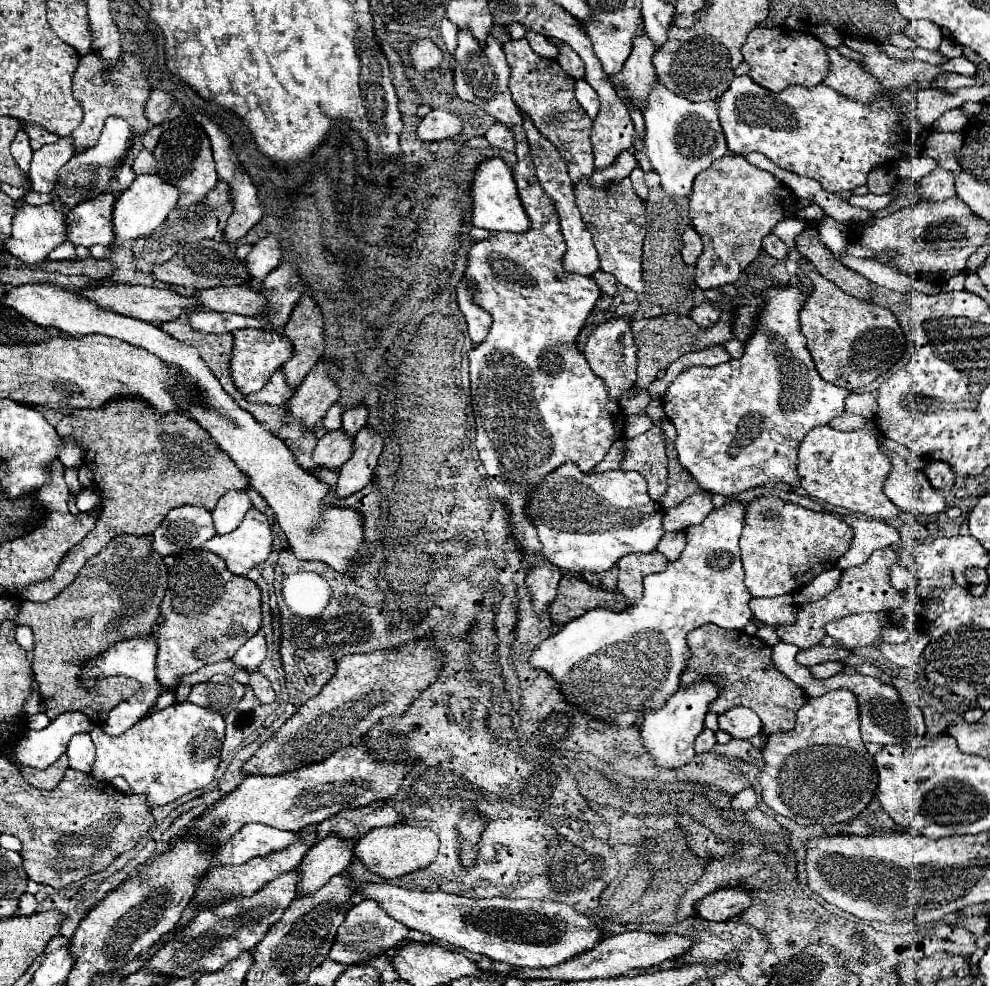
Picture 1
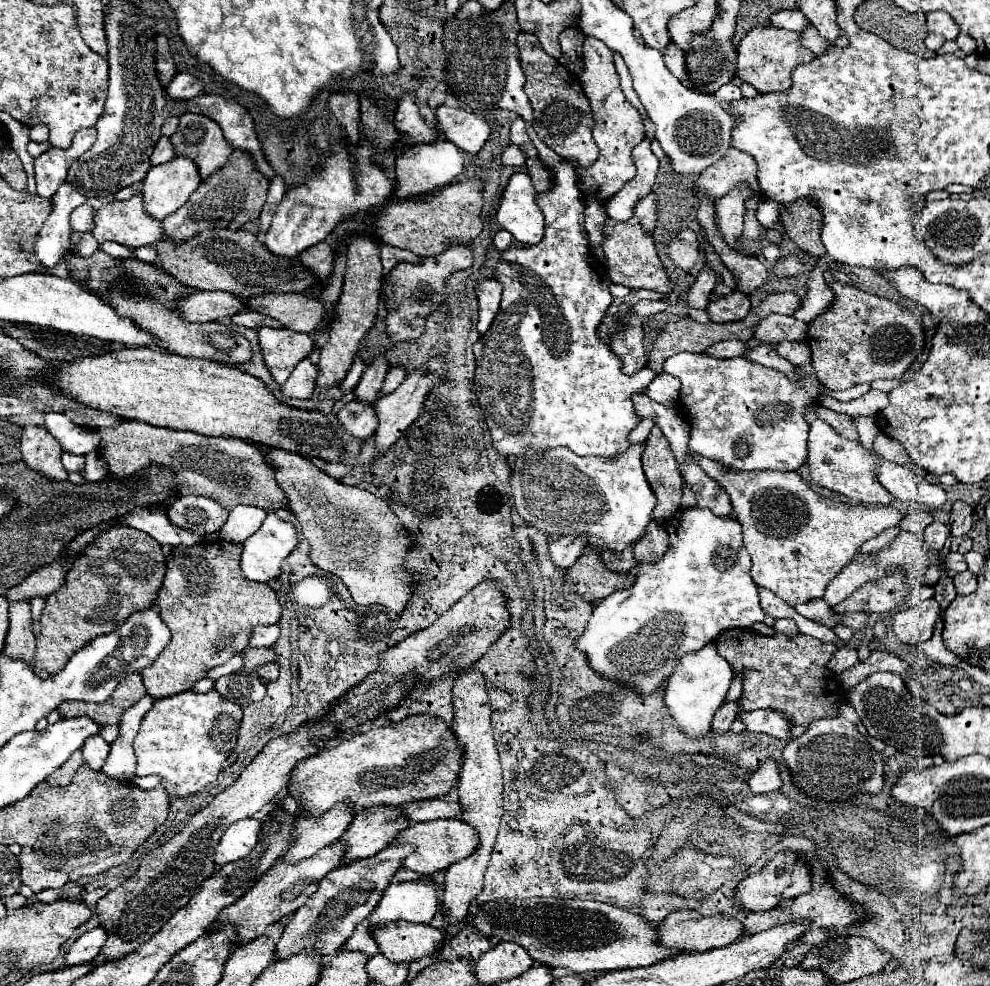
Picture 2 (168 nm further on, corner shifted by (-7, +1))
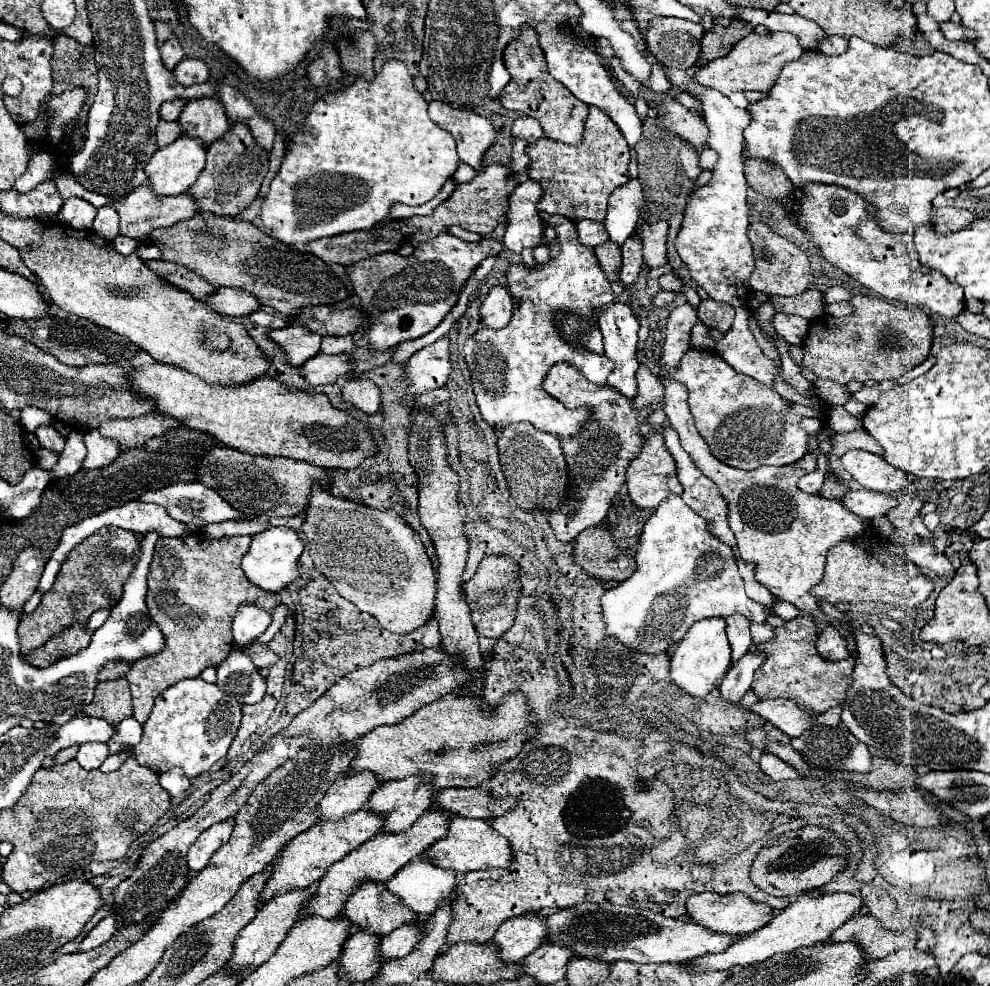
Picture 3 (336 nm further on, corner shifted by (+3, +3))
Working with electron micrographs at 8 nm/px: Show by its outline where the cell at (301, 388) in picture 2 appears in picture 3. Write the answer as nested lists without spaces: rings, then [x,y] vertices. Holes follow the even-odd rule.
[[[318,353],[316,357],[308,359],[308,363],[304,363],[300,369],[306,381],[310,381],[312,385],[324,385],[324,383],[336,383],[340,375],[350,373],[354,369],[354,361],[346,353],[338,355]]]

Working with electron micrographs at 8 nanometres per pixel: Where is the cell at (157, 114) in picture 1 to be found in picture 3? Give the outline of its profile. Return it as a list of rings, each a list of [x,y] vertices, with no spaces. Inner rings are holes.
[[[182,59],[174,69],[176,81],[182,85],[194,85],[194,83],[206,83],[208,81],[208,67],[200,59]]]

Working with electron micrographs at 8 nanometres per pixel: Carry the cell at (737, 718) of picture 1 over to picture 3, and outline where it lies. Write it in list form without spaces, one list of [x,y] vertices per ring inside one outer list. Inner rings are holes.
[[[768,699],[758,701],[750,707],[760,717],[774,723],[780,731],[784,731],[790,737],[800,737],[804,731],[812,729],[816,725],[816,715],[810,715],[802,707],[798,707],[792,699]]]

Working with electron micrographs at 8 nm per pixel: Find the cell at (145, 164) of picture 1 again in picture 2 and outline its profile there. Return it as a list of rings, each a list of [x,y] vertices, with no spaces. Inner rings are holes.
[[[160,137],[160,141],[154,147],[154,153],[150,157],[150,163],[152,165],[162,165],[162,163],[170,161],[172,157],[174,157],[174,147],[170,145],[170,139],[168,137]]]

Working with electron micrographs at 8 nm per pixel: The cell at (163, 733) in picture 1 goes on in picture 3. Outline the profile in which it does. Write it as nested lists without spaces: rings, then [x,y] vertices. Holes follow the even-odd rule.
[[[200,677],[182,679],[172,685],[160,699],[144,723],[142,741],[134,747],[134,757],[140,765],[164,773],[172,767],[184,769],[192,779],[208,771],[218,759],[226,757],[242,719],[242,705],[226,695],[218,685],[210,685]]]

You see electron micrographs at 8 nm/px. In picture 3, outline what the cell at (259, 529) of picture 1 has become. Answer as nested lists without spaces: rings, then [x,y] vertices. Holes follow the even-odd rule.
[[[270,527],[264,533],[258,533],[252,537],[252,545],[242,559],[242,569],[254,585],[274,591],[274,593],[280,593],[292,581],[302,577],[302,571],[298,565],[302,551],[304,551],[304,543],[300,541],[296,531],[292,531],[288,527]]]

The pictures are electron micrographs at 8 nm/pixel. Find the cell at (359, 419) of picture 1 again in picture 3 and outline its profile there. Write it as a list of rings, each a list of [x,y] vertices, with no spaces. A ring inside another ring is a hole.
[[[444,231],[416,247],[408,257],[388,251],[344,267],[352,289],[360,297],[360,305],[372,319],[368,327],[370,349],[382,351],[430,333],[456,305],[458,293],[466,285],[472,271],[486,257],[498,255],[500,251],[502,243],[498,239],[488,237],[480,243],[470,243]]]

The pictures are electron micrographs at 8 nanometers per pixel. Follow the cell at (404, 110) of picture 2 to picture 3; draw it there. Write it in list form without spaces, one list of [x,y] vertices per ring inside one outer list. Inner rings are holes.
[[[388,59],[374,79],[358,77],[348,87],[324,93],[312,105],[312,119],[306,119],[306,137],[302,133],[292,137],[280,171],[264,197],[262,223],[270,237],[288,245],[348,231],[368,231],[388,217],[394,203],[424,205],[434,199],[456,167],[458,155],[452,135],[428,117],[428,101],[416,91],[406,65],[398,59]]]

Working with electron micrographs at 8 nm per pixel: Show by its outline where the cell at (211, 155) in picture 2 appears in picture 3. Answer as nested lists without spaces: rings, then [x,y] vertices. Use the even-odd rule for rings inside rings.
[[[216,95],[188,101],[178,123],[184,127],[184,135],[200,137],[206,145],[220,139],[220,135],[224,135],[230,127],[224,105],[220,99],[216,99]]]

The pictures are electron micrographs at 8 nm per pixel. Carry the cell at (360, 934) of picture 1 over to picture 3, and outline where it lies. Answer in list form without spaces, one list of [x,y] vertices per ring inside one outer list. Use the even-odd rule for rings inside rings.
[[[428,859],[406,863],[386,887],[418,915],[432,915],[436,907],[456,889],[456,871],[440,869]]]

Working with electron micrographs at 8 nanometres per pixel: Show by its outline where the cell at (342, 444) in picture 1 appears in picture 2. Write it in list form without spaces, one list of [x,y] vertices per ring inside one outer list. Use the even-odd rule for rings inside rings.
[[[348,401],[338,413],[338,421],[348,435],[360,441],[370,439],[374,435],[374,429],[378,427],[378,419],[374,419],[374,409],[360,401]]]

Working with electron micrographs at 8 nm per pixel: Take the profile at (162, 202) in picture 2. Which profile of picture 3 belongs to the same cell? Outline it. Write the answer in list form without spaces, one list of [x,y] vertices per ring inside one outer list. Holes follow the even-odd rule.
[[[182,135],[152,155],[146,165],[146,173],[156,195],[180,195],[196,183],[204,163],[206,145],[202,139]]]

